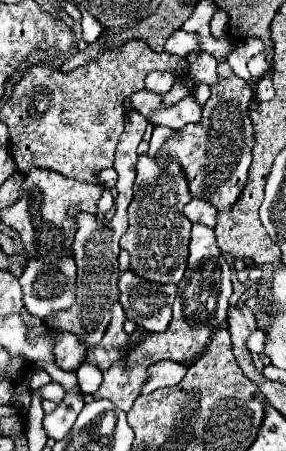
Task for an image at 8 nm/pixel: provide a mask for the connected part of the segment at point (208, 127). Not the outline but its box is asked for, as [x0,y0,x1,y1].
[157,60,253,212]

